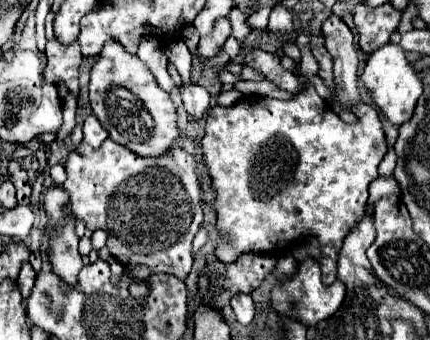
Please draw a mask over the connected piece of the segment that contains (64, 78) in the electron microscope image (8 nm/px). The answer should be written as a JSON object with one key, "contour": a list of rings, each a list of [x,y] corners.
{"contour":[[[55,38],[47,42],[47,66],[43,70],[45,82],[61,80],[69,88],[73,96],[79,96],[79,64],[83,60],[81,48],[77,48],[77,42],[71,46],[59,44]]]}

